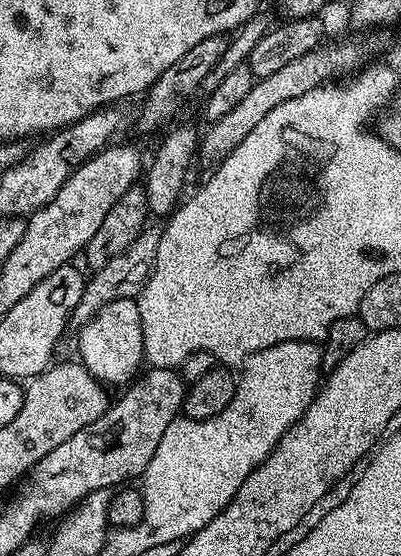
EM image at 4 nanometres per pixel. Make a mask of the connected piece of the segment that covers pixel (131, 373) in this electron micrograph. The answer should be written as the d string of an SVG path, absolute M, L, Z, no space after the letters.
M137 299L108 302L78 332L77 359L103 386L122 384L126 386L139 375L140 325L138 323Z

